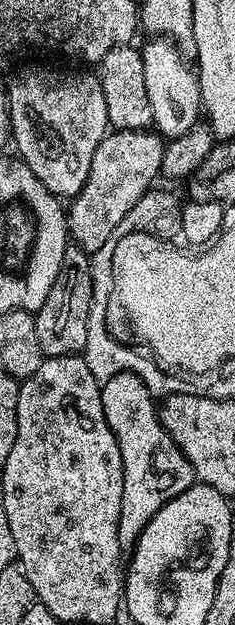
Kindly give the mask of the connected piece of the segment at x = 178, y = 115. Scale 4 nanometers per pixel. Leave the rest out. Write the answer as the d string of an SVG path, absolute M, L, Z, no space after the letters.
M154 35L149 40L150 42L146 46L141 46L140 52L144 59L144 84L148 87L148 99L152 103L153 128L163 138L180 137L191 131L192 127L200 121L204 113L198 74L192 68L191 62L190 65L186 62L187 54L171 38Z

